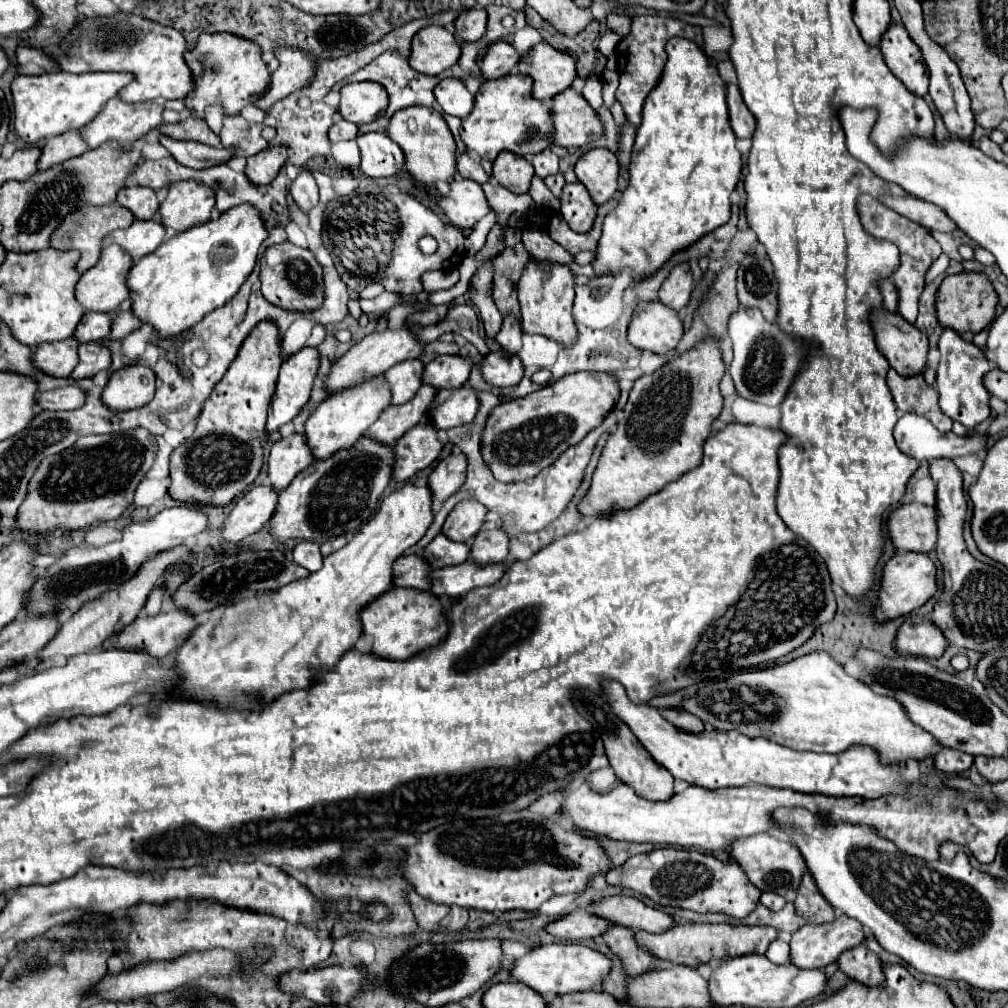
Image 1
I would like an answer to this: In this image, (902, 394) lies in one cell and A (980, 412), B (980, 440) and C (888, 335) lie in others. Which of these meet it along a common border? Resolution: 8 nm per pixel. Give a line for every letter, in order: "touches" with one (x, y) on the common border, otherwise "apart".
A: touches (940, 406)
B: touches (928, 419)
C: touches (903, 375)

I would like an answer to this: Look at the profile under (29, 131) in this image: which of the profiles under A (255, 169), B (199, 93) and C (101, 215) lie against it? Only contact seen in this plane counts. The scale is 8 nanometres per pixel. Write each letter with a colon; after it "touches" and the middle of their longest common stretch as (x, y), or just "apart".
A: apart
B: apart
C: apart

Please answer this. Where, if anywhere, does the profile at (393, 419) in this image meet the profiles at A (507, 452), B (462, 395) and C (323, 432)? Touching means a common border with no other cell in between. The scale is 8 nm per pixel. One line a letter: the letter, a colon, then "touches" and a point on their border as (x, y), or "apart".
A: apart
B: touches (431, 403)
C: touches (377, 417)

